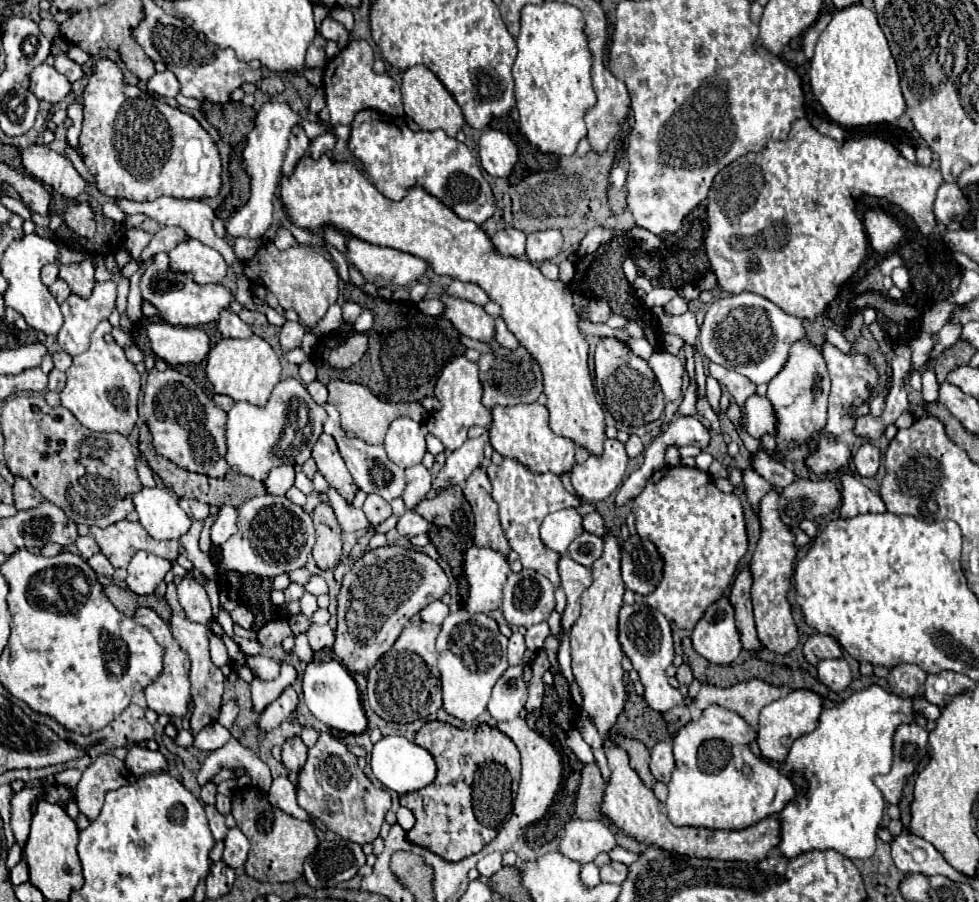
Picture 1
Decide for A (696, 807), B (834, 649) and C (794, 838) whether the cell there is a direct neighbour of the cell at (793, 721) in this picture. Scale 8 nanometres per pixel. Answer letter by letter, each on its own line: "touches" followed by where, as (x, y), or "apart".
A: touches (766, 760)
B: apart
C: touches (802, 735)

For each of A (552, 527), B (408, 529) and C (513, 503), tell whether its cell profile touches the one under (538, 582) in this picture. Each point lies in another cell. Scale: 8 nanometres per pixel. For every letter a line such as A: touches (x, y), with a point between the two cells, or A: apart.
A: apart
B: apart
C: touches (540, 573)

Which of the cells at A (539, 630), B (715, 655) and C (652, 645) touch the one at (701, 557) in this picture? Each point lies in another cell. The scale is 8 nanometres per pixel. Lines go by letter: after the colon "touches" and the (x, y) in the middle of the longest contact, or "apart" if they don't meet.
A: apart
B: touches (705, 609)
C: touches (655, 609)

